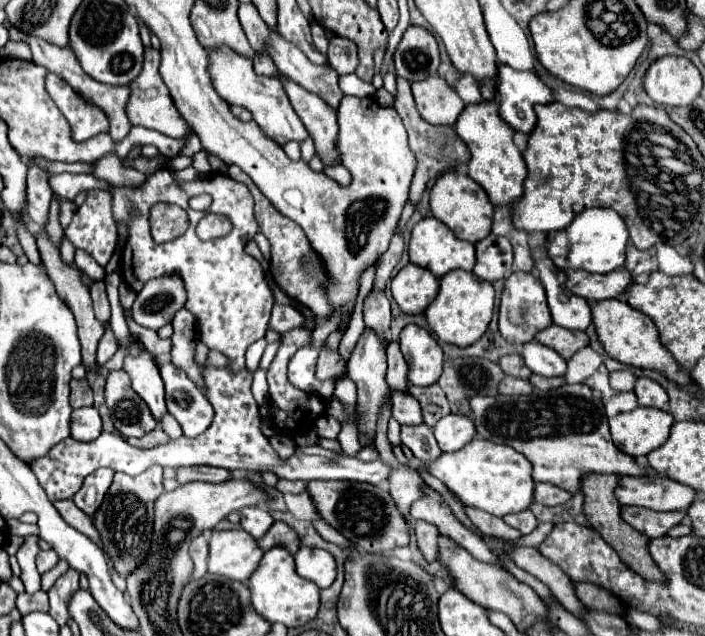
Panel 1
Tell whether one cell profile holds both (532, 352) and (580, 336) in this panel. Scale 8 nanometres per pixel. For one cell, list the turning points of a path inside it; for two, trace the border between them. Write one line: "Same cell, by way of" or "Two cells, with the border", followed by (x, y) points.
Two cells, with the border (534, 340), (554, 349), (567, 360)

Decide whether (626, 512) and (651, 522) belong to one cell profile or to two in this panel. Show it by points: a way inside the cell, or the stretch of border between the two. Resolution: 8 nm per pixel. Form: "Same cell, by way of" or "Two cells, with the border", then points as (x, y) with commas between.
Same cell, by way of (640, 510)

